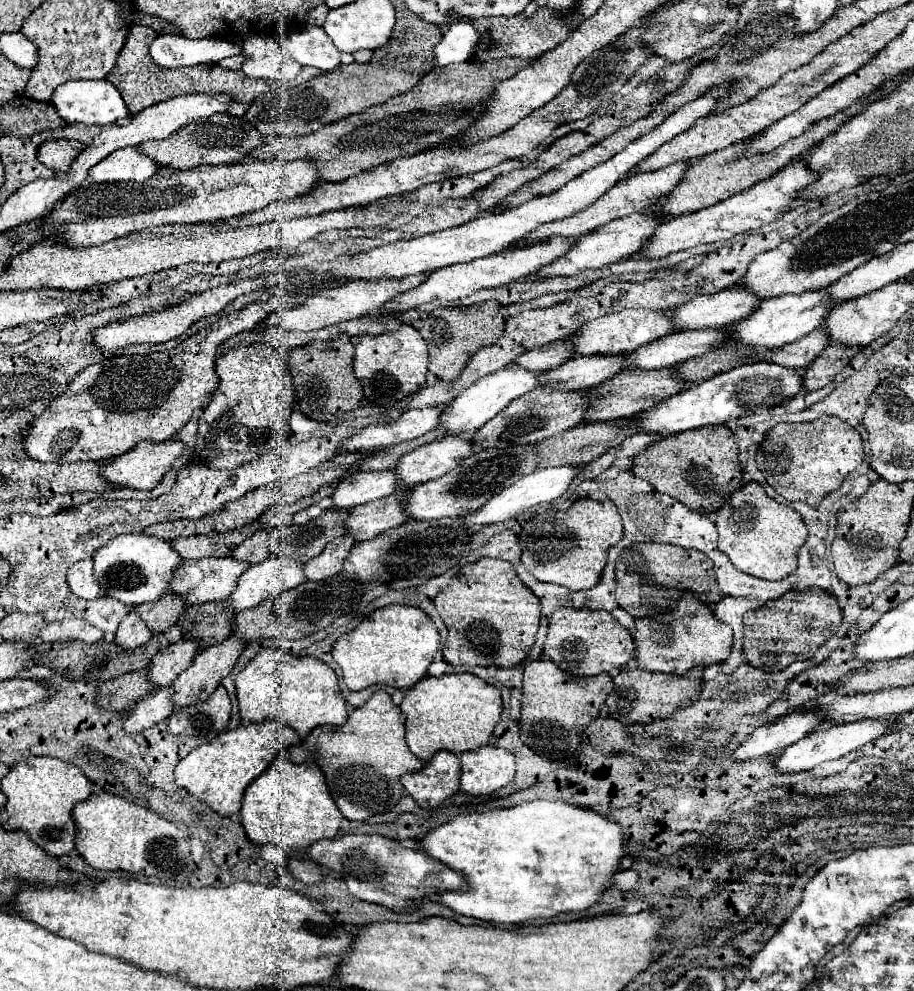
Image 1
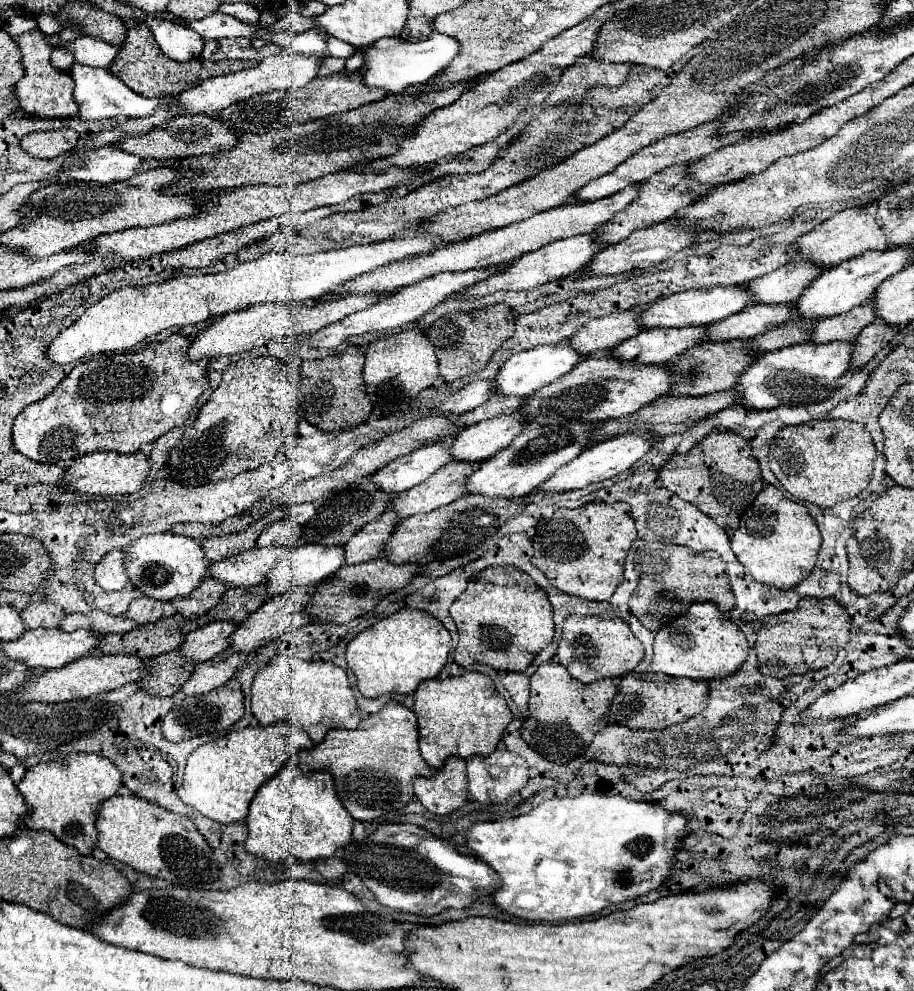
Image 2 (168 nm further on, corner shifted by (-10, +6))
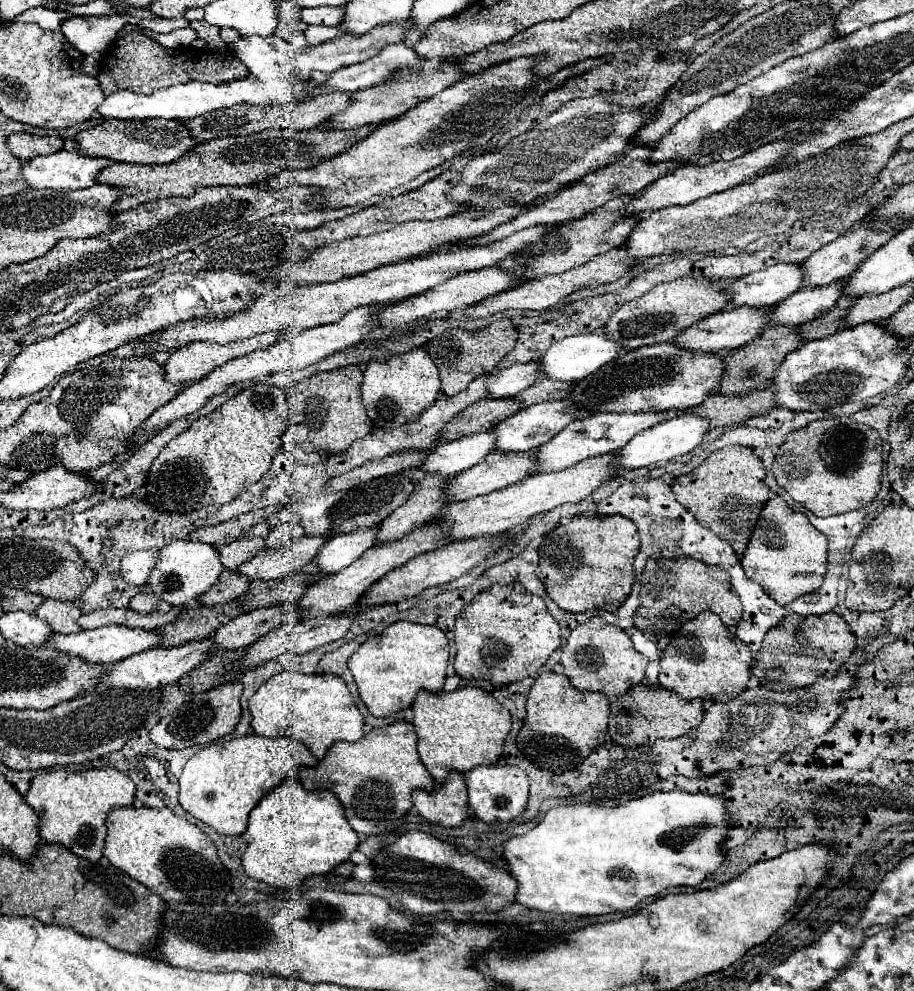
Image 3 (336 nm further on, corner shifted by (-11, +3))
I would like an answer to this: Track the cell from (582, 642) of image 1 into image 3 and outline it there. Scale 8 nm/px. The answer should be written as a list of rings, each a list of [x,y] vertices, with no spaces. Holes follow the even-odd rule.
[[[592,617],[586,623],[572,629],[562,649],[564,675],[580,691],[600,691],[606,695],[624,695],[628,687],[644,679],[646,665],[648,665],[648,659],[634,649],[630,635],[624,629],[610,625],[598,617]]]

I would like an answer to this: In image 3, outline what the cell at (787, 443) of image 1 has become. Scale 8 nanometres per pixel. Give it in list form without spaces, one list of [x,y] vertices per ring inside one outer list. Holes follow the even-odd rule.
[[[828,417],[788,433],[772,467],[774,479],[788,495],[816,517],[840,515],[868,505],[880,491],[882,439],[850,417]]]

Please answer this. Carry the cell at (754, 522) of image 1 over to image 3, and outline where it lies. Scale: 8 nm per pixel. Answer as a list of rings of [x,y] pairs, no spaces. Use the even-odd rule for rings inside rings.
[[[772,495],[760,513],[746,551],[740,557],[740,563],[746,571],[746,577],[756,581],[766,595],[770,595],[778,605],[788,605],[796,597],[812,593],[822,585],[822,579],[826,575],[826,543],[826,537],[808,523],[808,517],[804,513],[792,509],[780,495]]]

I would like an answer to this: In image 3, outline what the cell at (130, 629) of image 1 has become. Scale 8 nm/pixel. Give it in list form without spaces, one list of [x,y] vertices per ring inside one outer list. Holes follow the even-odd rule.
[[[138,593],[136,597],[132,597],[130,607],[132,607],[132,611],[142,613],[142,615],[152,613],[152,611],[162,611],[162,613],[166,613],[166,611],[172,609],[170,603],[164,603],[162,599],[156,599],[156,595],[152,595],[152,593]]]

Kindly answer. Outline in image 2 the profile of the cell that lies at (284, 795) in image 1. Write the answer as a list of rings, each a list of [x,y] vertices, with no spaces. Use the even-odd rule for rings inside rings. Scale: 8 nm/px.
[[[287,764],[255,794],[249,806],[247,826],[249,836],[245,840],[245,848],[255,858],[269,864],[287,858],[313,862],[333,856],[337,848],[351,842],[353,818],[343,808],[331,774],[311,772],[305,776],[297,764]]]

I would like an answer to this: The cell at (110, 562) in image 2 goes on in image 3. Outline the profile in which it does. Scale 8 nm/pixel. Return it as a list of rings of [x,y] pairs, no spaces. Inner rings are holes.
[[[156,549],[150,551],[130,551],[120,561],[120,577],[124,583],[138,587],[146,583],[148,571],[152,571],[156,561]]]

